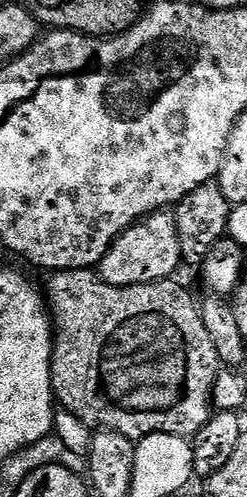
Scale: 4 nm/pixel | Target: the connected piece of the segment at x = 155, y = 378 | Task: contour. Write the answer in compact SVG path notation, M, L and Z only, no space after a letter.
M94 270L56 271L50 276L45 287L45 302L49 308L53 324L53 346L51 349L51 390L58 406L64 411L75 414L92 429L116 431L132 441L138 441L149 434L173 434L190 440L211 420L215 382L221 370L219 354L205 329L205 321L199 312L199 303L174 278L162 279L156 283L142 283L128 287L114 287L103 280Z

